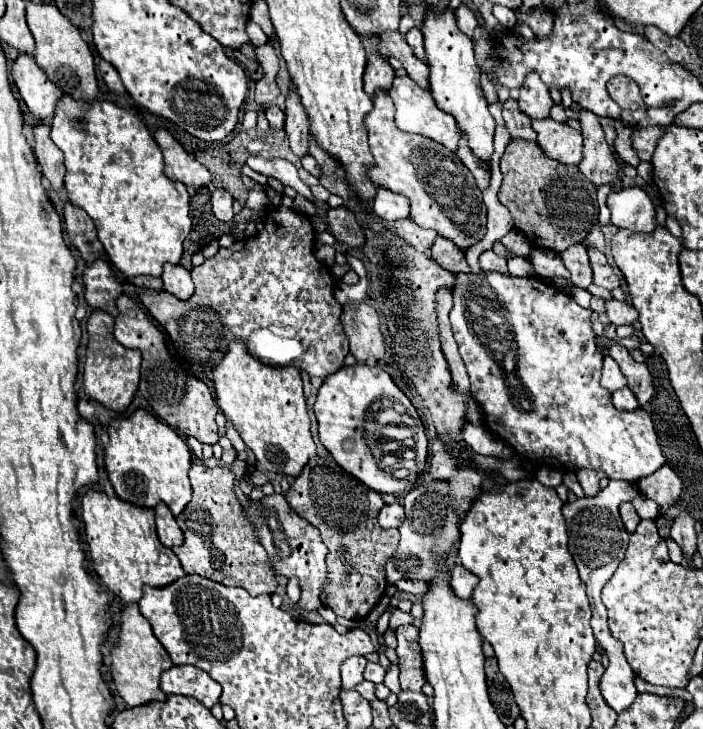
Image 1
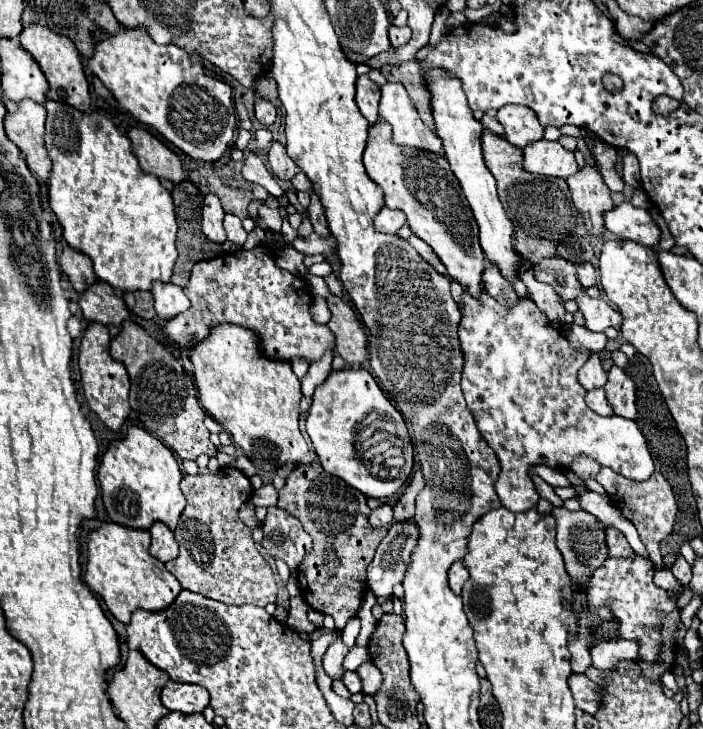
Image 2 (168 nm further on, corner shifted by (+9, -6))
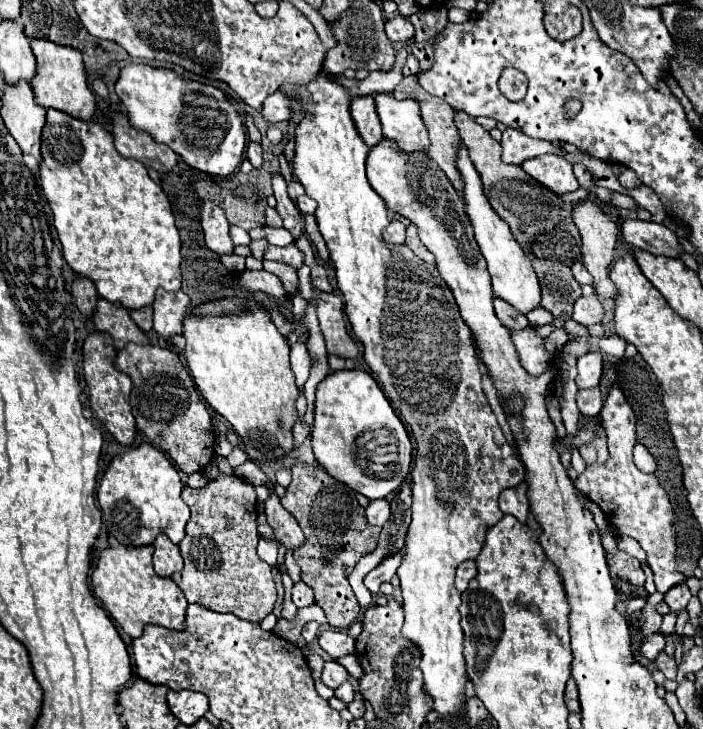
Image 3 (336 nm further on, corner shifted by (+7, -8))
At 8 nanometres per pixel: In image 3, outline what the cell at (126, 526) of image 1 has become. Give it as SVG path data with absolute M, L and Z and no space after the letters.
M153 546L147 548L107 548L101 552L99 564L91 576L91 588L103 602L103 608L131 638L139 638L147 624L163 626L167 630L185 630L187 600L171 578L161 578L153 570Z

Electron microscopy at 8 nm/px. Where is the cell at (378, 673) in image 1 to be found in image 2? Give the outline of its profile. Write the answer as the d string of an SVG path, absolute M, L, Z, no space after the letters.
M347 672L345 674L345 678L343 678L343 684L347 686L347 690L349 692L361 692L363 690L363 684L361 684L361 678L359 678L359 674L357 672Z

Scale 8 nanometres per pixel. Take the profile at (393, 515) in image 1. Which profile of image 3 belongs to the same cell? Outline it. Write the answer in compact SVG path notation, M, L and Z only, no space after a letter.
M373 500L365 508L365 518L369 524L383 526L389 520L389 502L387 500Z

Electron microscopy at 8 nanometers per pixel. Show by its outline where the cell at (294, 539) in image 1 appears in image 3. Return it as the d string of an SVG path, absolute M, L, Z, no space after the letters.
M271 494L271 498L265 502L265 514L267 514L267 522L275 532L275 538L285 546L285 548L299 548L299 544L303 544L305 536L297 524L297 520L281 506L279 498L275 494Z

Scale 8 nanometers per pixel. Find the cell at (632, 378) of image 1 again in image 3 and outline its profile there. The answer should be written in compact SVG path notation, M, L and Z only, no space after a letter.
M613 386L611 392L607 394L601 418L607 430L609 458L603 464L589 464L585 472L579 474L579 478L575 480L575 486L581 494L585 494L603 510L607 522L619 532L619 536L631 536L641 544L641 548L647 552L649 566L655 574L655 586L661 594L665 594L673 586L679 586L687 580L687 576L681 574L675 562L677 542L675 542L673 508L669 496L659 486L653 474L645 474L637 470L633 464L631 448L635 446L635 416L623 392L617 386Z

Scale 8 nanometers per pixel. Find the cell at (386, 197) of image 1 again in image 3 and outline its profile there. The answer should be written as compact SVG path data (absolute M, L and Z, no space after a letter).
M393 220L393 222L385 228L383 238L385 238L385 242L389 242L389 244L403 244L403 242L405 242L405 224Z

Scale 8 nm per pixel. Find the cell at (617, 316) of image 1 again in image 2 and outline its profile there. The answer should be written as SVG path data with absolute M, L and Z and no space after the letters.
M581 292L577 298L577 304L579 304L579 310L583 312L585 320L587 320L587 328L593 330L593 332L605 332L607 328L621 328L623 324L623 316L613 310L603 298L589 298L585 292Z

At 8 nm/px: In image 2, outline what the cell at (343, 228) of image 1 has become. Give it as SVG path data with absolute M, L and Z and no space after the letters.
M315 232L309 234L307 238L297 238L293 242L293 246L303 252L303 254L329 254L329 252L335 252L337 250L337 240L329 234L327 238L321 238L317 236Z

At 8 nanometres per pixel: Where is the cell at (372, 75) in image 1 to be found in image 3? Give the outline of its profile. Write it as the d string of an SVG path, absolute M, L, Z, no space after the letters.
M373 96L353 98L349 112L351 112L351 118L353 118L355 130L359 132L359 136L367 144L367 148L377 146L379 140L383 140L383 134L381 134L381 128L379 128L379 116L375 112Z

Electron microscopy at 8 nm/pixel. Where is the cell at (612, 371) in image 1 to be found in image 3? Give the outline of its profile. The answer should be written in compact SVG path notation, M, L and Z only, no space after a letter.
M583 354L577 362L577 388L591 388L597 386L601 380L601 354Z

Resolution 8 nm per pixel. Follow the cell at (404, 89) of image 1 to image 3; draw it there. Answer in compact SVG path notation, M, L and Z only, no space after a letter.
M375 94L375 106L385 138L395 140L403 152L427 148L427 128L415 100L395 100L391 94Z

